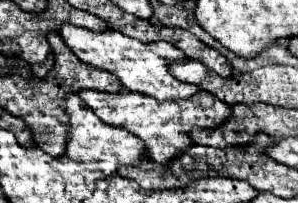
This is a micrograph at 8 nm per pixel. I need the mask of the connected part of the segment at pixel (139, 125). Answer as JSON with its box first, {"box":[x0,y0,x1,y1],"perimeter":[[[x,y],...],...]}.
{"box":[79,89,233,163],"perimeter":[[[85,89],[85,91],[79,91],[79,97],[89,103],[89,107],[95,111],[95,115],[105,121],[107,125],[113,125],[113,127],[123,127],[127,131],[131,131],[133,135],[137,135],[145,147],[147,147],[147,153],[149,153],[149,159],[155,161],[155,163],[167,163],[169,159],[177,157],[179,153],[187,151],[189,145],[193,145],[193,141],[189,139],[189,133],[199,127],[199,129],[209,129],[209,127],[217,127],[221,125],[229,115],[233,115],[231,107],[227,103],[223,103],[221,99],[217,99],[215,95],[211,93],[205,93],[205,91],[199,91],[197,95],[193,95],[191,99],[185,99],[185,101],[157,101],[153,97],[147,97],[147,95],[141,95],[141,93],[103,93],[103,91],[91,91],[91,89]]]}

